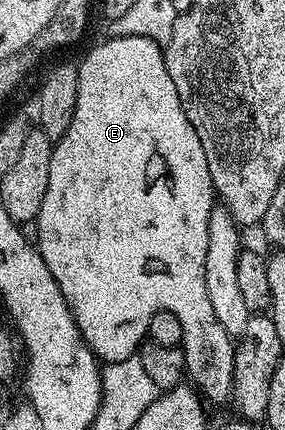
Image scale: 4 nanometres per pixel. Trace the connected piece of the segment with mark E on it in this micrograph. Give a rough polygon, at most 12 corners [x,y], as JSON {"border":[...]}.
{"border":[[163,45],[77,65],[36,247],[86,345],[176,314],[234,394],[208,302],[216,207]]}

